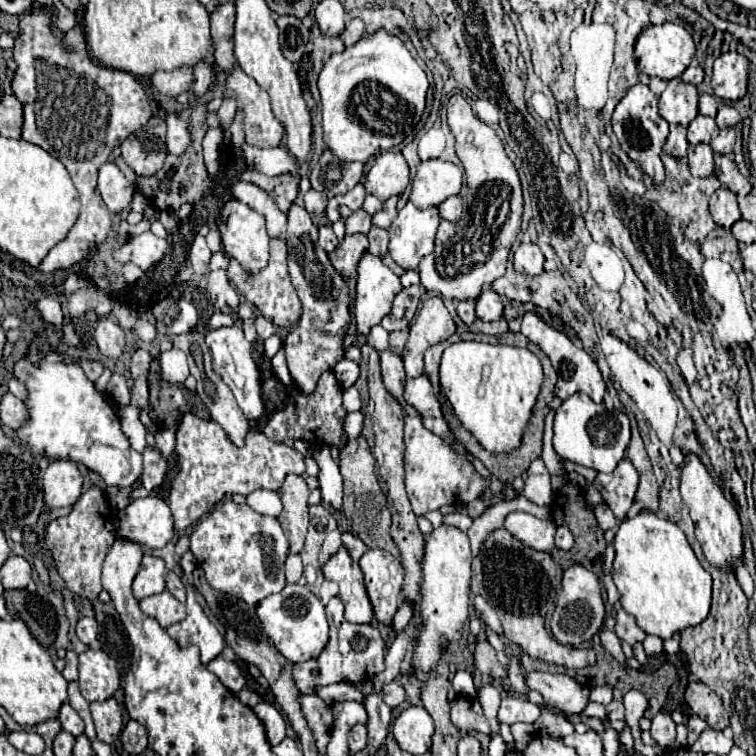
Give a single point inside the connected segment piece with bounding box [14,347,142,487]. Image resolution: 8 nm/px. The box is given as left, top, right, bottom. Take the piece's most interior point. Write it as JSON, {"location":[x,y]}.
{"location":[68,418]}

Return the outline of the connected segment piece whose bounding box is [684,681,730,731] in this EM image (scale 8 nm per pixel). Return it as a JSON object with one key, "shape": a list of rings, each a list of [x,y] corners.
{"shape":[[[700,681],[688,683],[686,693],[684,693],[684,701],[692,709],[692,713],[702,717],[712,729],[722,731],[724,727],[730,725],[728,711],[724,711],[724,707],[722,707],[722,699],[708,685],[704,685]]]}

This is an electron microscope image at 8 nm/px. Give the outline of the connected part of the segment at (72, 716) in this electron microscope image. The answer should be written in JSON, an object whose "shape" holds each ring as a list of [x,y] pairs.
{"shape":[[[68,703],[62,705],[58,719],[60,719],[60,723],[62,723],[62,729],[68,731],[68,733],[72,733],[74,737],[78,737],[78,735],[84,733],[84,721],[80,719],[80,715],[78,715]]]}

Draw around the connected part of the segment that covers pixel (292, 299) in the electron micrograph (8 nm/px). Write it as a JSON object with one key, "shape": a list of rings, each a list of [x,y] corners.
{"shape":[[[272,239],[270,241],[270,263],[266,269],[262,269],[260,273],[256,273],[254,277],[246,277],[242,267],[236,263],[236,261],[230,261],[230,267],[228,267],[228,277],[230,281],[238,287],[240,293],[244,293],[244,297],[256,305],[256,309],[272,319],[272,323],[276,327],[282,327],[282,329],[288,329],[292,323],[298,321],[298,317],[302,315],[302,303],[296,295],[296,289],[292,287],[290,283],[290,277],[288,277],[288,267],[286,267],[286,243],[282,239]]]}

